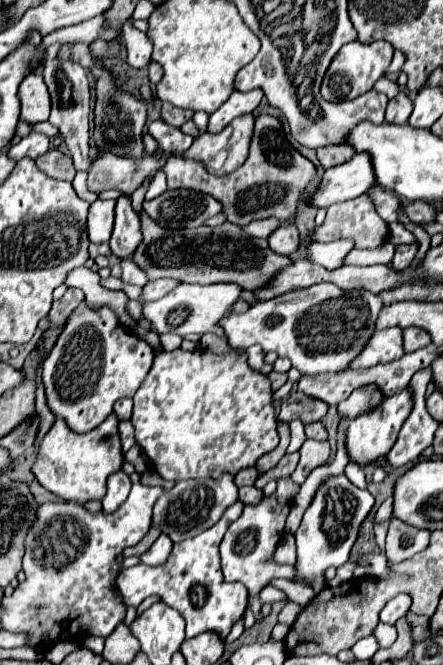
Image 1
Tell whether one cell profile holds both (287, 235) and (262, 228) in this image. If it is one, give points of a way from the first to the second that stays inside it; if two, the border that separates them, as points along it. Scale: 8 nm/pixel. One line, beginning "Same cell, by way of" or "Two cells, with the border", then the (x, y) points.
Two cells, with the border (267, 239), (278, 227), (280, 227), (281, 224), (286, 224), (289, 222)

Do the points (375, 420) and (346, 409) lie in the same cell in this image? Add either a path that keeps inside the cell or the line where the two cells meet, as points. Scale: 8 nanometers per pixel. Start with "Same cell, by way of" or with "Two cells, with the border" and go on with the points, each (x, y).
Two cells, with the border (347, 422), (376, 410), (376, 407), (379, 407), (380, 403), (384, 402), (385, 397)

